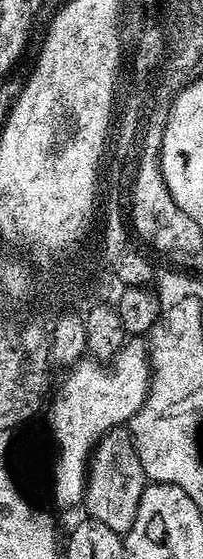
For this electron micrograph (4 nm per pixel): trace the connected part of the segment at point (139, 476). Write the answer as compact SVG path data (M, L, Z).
M118 428L105 435L93 449L85 479L83 510L92 521L107 524L111 532L124 536L135 524L146 485L147 477L137 455L134 435L128 429Z

